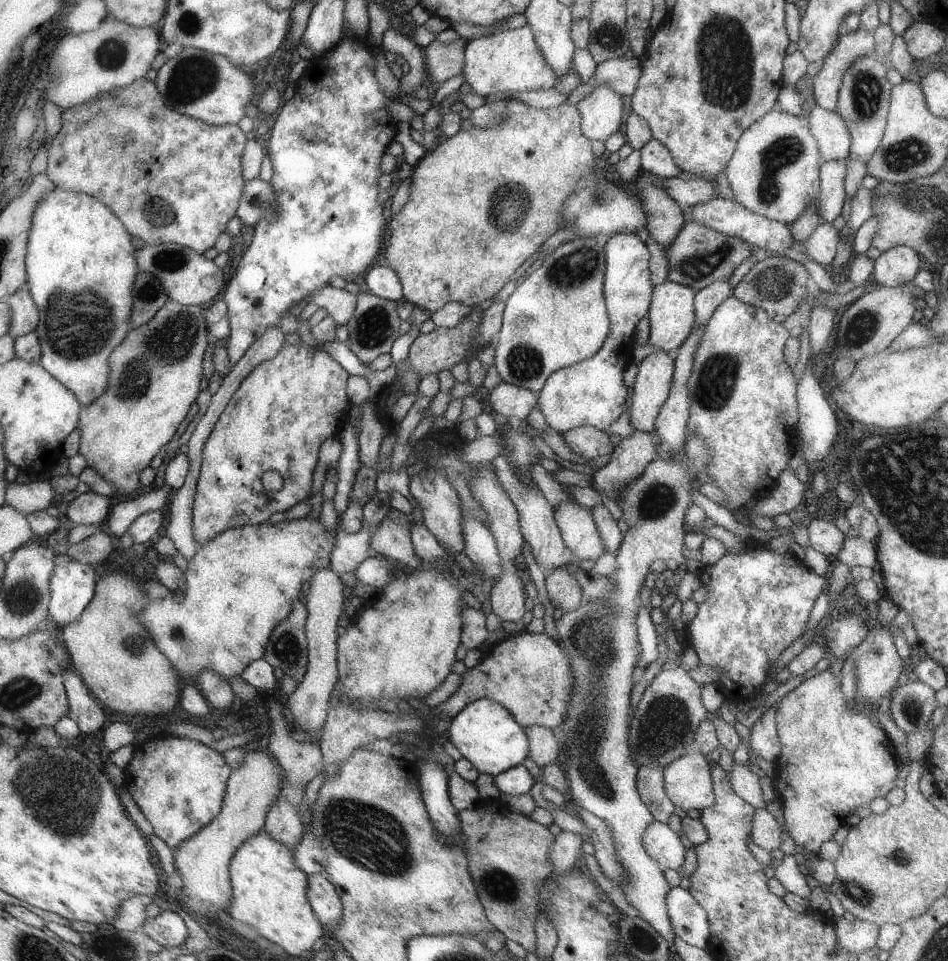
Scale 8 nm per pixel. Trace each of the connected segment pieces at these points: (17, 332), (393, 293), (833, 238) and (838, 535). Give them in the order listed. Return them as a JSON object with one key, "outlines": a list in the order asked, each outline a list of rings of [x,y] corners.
{"outlines":[[[[25,283],[7,299],[7,302],[13,311],[11,330],[8,334],[12,337],[21,337],[35,331],[40,323],[40,314],[29,284]]],[[[373,265],[361,281],[374,295],[406,305],[402,280],[393,268]]],[[[820,222],[804,242],[806,254],[821,267],[829,266],[839,237],[840,233],[830,223]]],[[[813,519],[806,521],[806,524],[810,548],[821,552],[832,562],[841,550],[842,542],[846,537],[831,524],[831,521],[825,522],[823,519]]]]}

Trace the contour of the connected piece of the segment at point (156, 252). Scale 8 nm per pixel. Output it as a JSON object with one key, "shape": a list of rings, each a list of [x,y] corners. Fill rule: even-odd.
{"shape":[[[148,243],[136,252],[136,257],[140,272],[148,272],[157,277],[165,285],[170,300],[176,300],[182,305],[209,304],[225,288],[223,268],[192,248],[177,243]]]}

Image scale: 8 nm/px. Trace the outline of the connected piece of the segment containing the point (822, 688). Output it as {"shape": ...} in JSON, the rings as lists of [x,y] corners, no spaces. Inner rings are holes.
{"shape":[[[825,669],[803,679],[776,704],[774,719],[780,753],[774,761],[776,768],[773,771],[771,786],[782,805],[782,816],[790,838],[795,844],[812,853],[819,850],[819,842],[829,840],[833,832],[841,824],[845,824],[845,818],[853,812],[855,806],[867,807],[873,798],[881,798],[889,793],[895,786],[893,780],[897,776],[895,756],[891,756],[893,746],[881,730],[881,725],[861,716],[859,708],[855,712],[849,712],[839,685],[837,678],[829,669]]]}

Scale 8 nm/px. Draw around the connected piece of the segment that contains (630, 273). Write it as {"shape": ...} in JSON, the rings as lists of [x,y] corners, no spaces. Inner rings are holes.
{"shape":[[[615,233],[602,241],[606,256],[606,272],[603,278],[603,294],[609,315],[610,332],[602,348],[591,358],[563,367],[551,373],[545,388],[538,393],[538,408],[545,416],[546,424],[558,433],[575,427],[592,426],[604,430],[625,410],[625,386],[623,370],[627,362],[621,362],[627,354],[635,324],[649,312],[653,296],[649,282],[649,252],[635,233]]]}

